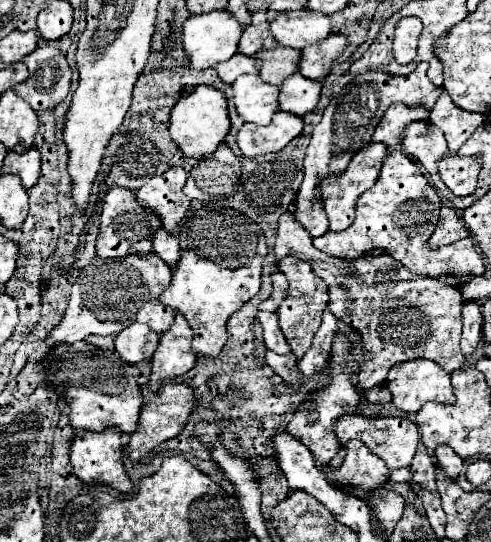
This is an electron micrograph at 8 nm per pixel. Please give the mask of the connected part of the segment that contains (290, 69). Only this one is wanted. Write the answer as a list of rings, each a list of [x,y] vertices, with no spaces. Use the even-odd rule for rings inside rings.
[[[277,47],[271,50],[262,49],[255,55],[261,61],[259,77],[269,85],[281,85],[283,79],[297,71],[299,51],[293,48]]]

